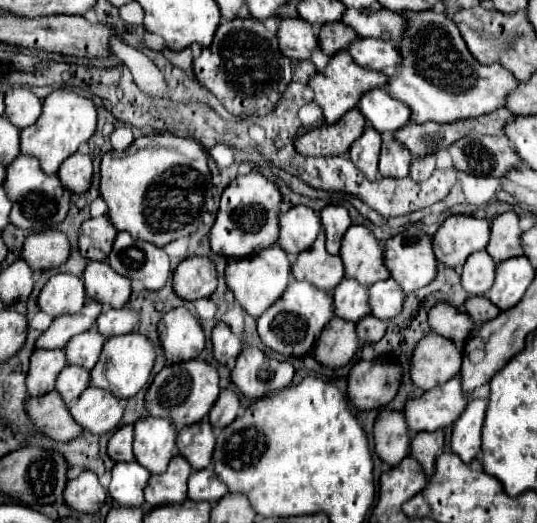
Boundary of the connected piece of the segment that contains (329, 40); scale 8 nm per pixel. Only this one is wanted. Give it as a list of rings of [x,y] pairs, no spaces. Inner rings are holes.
[[[335,22],[335,24],[325,24],[321,30],[319,30],[319,44],[321,44],[321,50],[329,56],[341,52],[341,50],[347,50],[349,42],[357,40],[359,36],[353,34],[353,30],[349,30],[349,26],[345,26],[343,22]]]

